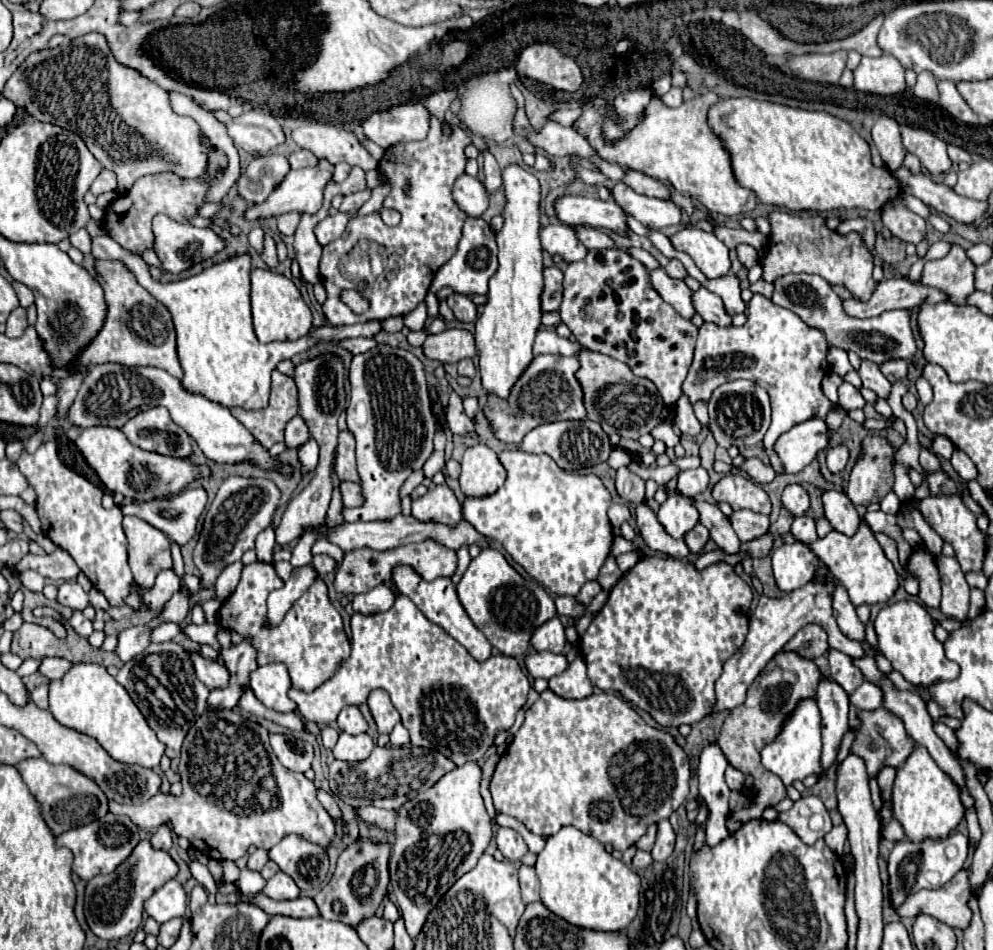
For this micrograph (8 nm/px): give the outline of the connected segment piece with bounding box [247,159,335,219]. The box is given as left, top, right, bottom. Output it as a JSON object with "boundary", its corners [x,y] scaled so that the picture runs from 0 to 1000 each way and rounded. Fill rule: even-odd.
{"boundary":[[[321,167],[321,172],[317,176],[307,176],[307,178],[299,178],[299,180],[291,180],[285,188],[285,193],[271,205],[271,209],[267,214],[259,214],[249,222],[249,231],[261,231],[261,228],[273,228],[273,226],[283,226],[283,224],[291,224],[291,222],[301,222],[301,224],[319,224],[325,216],[325,201],[327,195],[333,191],[335,186],[335,178],[337,174],[331,172],[329,167]]]}

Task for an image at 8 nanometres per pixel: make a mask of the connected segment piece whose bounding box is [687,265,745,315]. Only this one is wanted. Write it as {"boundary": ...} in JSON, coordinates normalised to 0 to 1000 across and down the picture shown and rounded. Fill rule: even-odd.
{"boundary":[[[692,279],[692,287],[698,294],[702,294],[710,304],[714,304],[720,311],[726,313],[728,315],[728,321],[730,321],[730,327],[734,332],[742,332],[742,329],[748,329],[750,327],[750,319],[746,315],[746,304],[744,304],[742,289],[732,287],[732,289],[722,292],[722,294],[712,294],[700,279]]]}

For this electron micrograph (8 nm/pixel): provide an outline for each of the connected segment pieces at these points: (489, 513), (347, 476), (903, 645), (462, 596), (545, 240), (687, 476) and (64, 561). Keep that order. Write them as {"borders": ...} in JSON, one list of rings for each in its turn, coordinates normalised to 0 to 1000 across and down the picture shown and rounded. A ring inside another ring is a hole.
{"borders":[[[[507,475],[503,479],[511,494],[511,506],[490,523],[468,523],[464,536],[466,546],[482,561],[503,569],[509,580],[523,593],[537,609],[559,626],[581,626],[591,612],[601,609],[605,595],[615,582],[617,555],[611,544],[615,521],[601,500],[579,500],[567,496],[553,479],[537,479],[527,475]]],[[[351,454],[341,456],[339,466],[339,500],[343,506],[362,508],[360,487],[358,487],[358,462]]],[[[903,633],[885,643],[881,652],[881,666],[889,689],[897,696],[899,704],[905,706],[919,721],[938,721],[946,715],[962,715],[966,700],[952,692],[950,679],[942,673],[942,656],[936,645],[923,633]]],[[[490,576],[476,588],[460,616],[460,626],[478,656],[478,660],[490,671],[490,675],[505,687],[515,692],[529,692],[535,668],[541,660],[561,647],[555,626],[537,609],[527,609],[507,586],[505,580]]],[[[565,235],[545,241],[545,258],[555,268],[565,268],[571,277],[583,275],[591,268],[591,260],[583,254],[579,241]]],[[[702,492],[702,494],[692,494],[688,496],[684,502],[682,502],[682,513],[686,519],[694,521],[694,523],[700,523],[702,519],[710,517],[712,515],[712,508],[714,508],[714,500],[708,492]]],[[[57,578],[55,582],[51,584],[33,584],[33,582],[27,582],[15,597],[17,601],[27,601],[27,599],[35,599],[39,601],[41,605],[45,607],[51,607],[51,609],[76,609],[78,603],[80,603],[80,597],[78,593],[74,591],[74,586],[63,580],[63,578]]]]}

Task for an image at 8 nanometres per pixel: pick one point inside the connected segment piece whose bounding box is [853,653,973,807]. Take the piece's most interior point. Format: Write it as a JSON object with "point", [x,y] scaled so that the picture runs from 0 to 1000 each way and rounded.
{"point":[914,743]}

